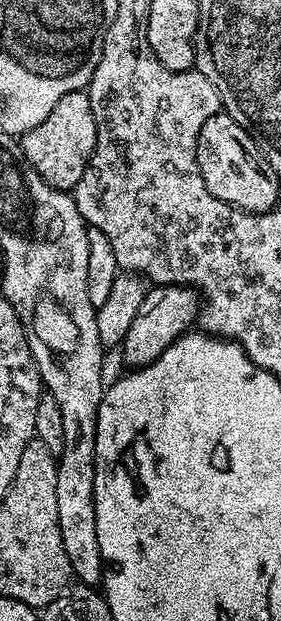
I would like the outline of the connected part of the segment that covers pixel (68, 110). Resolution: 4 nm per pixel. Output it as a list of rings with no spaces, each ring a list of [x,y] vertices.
[[[86,90],[68,92],[52,112],[48,112],[45,120],[40,120],[36,128],[21,135],[22,155],[49,186],[67,192],[73,191],[74,185],[84,176],[84,168],[92,160],[92,152],[96,148],[96,120],[92,116],[90,95]]]

